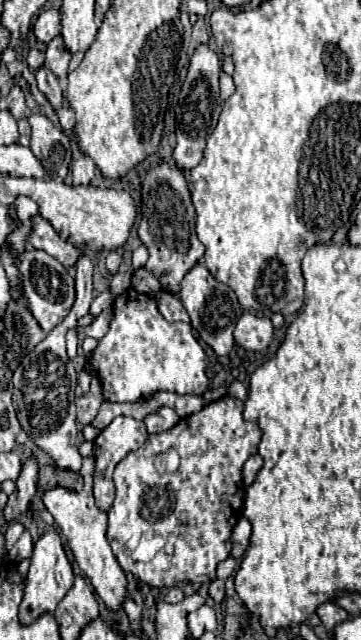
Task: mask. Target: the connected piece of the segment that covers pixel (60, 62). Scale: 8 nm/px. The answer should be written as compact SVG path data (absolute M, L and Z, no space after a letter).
M57 36L47 44L45 50L45 64L57 78L65 78L67 76L67 66L69 66L71 54L63 48L63 38Z

